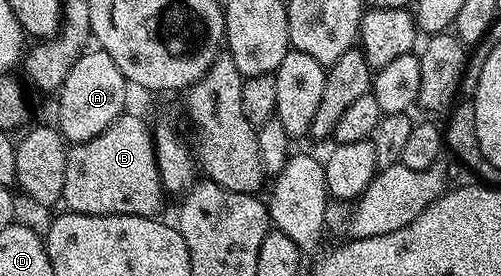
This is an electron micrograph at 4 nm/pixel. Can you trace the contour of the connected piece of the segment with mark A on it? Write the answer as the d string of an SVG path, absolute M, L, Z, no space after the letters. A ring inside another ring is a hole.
M99 47L89 48L81 53L80 58L70 67L56 101L55 128L60 130L65 142L81 145L106 131L114 119L118 119L129 108L128 80L118 71L118 66L106 51Z

